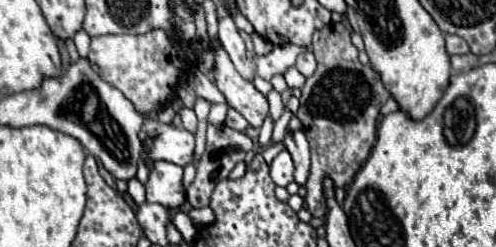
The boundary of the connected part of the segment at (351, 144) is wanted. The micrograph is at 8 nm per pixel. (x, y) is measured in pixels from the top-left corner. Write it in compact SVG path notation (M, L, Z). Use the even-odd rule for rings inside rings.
M331 23L315 31L313 53L317 57L317 71L301 89L303 95L297 117L311 145L311 173L305 185L305 205L313 217L323 217L327 211L321 187L323 177L329 175L335 185L345 187L369 157L377 133L379 109L389 99L379 75L371 67L359 63L357 49L349 35L351 29L343 23Z

